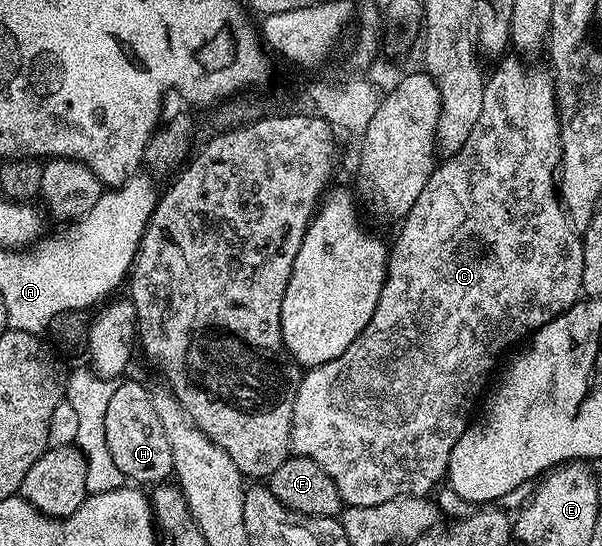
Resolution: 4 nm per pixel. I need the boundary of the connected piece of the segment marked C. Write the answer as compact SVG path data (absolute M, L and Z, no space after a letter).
M503 60L499 61L501 64L497 66L496 73L493 76L491 73L485 79L482 114L478 114L478 122L474 122L474 130L470 130L466 146L437 163L426 186L422 186L422 194L418 194L418 202L414 202L414 206L399 225L401 228L396 241L391 241L388 273L384 279L382 294L378 298L378 306L374 310L374 318L370 318L366 330L362 330L362 334L358 334L358 338L354 338L350 346L346 346L342 355L322 366L307 369L298 386L290 426L291 451L297 456L318 462L318 466L322 466L322 470L326 470L326 474L334 478L334 486L338 486L340 499L349 508L378 506L399 496L423 496L431 493L445 479L450 450L454 450L454 442L458 442L458 438L462 438L462 434L468 429L469 417L473 415L472 407L475 406L476 399L496 364L496 355L506 351L520 339L523 341L531 337L532 333L549 324L555 316L563 316L567 308L581 299L584 286L584 241L581 233L577 232L568 220L568 213L564 211L558 195L560 120L556 117L556 95L552 89L552 77L547 71L527 72L516 60Z

